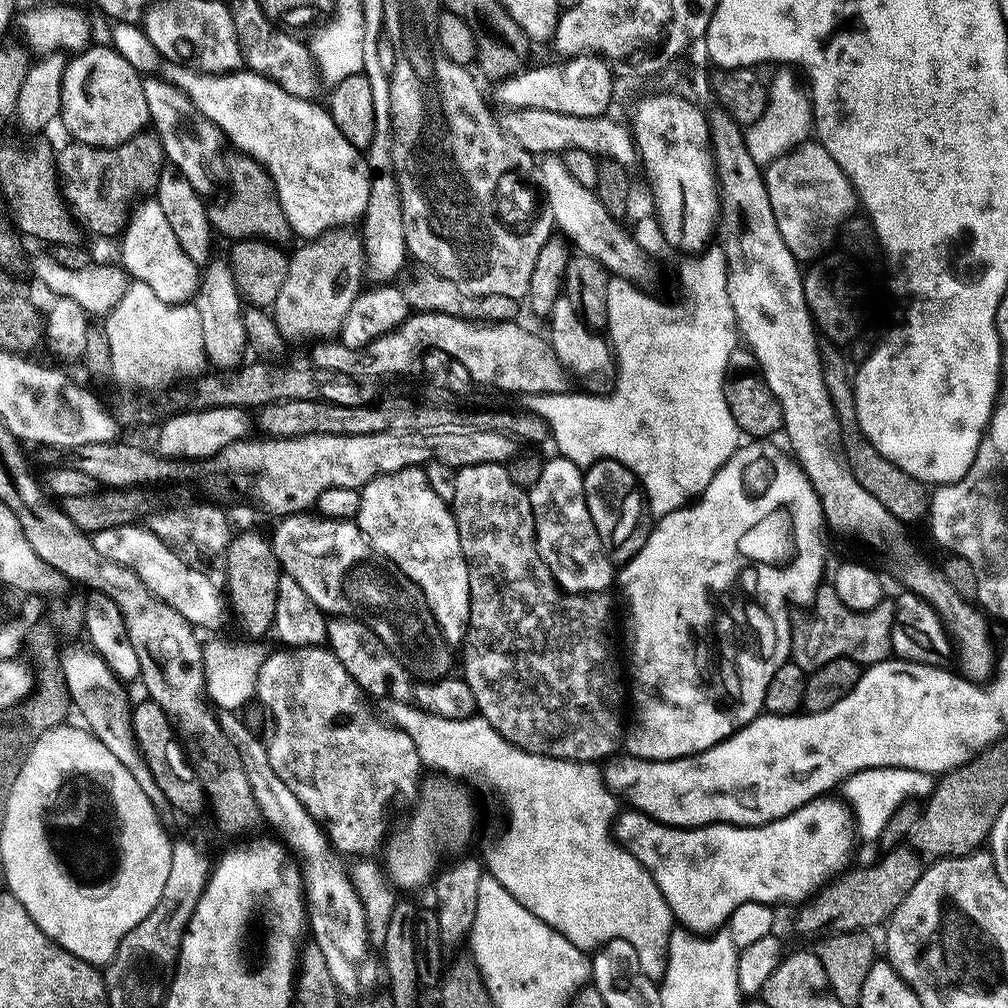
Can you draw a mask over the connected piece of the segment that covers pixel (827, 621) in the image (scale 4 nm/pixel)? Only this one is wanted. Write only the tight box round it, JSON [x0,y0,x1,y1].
[791,583,895,673]

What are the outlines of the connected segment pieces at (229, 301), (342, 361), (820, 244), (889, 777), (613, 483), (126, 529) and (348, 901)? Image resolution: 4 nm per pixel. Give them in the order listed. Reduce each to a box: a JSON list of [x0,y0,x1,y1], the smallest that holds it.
[[195,259,248,370],[311,311,570,394],[763,142,857,262],[842,768,934,841],[583,460,650,566],[91,522,226,629],[218,709,382,997]]

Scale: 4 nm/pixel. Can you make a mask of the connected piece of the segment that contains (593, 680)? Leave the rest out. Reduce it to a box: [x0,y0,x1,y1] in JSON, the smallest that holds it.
[450,464,626,762]

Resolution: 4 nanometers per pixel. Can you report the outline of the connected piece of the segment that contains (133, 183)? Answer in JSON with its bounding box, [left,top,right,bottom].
[54,130,165,237]

